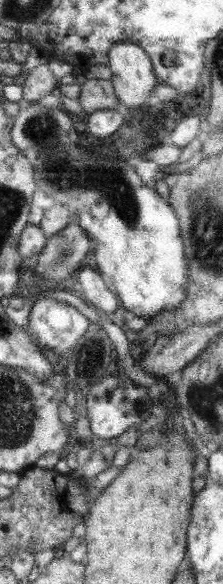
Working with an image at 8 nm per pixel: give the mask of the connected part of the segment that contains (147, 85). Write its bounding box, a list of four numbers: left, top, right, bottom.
[109,40,159,111]

